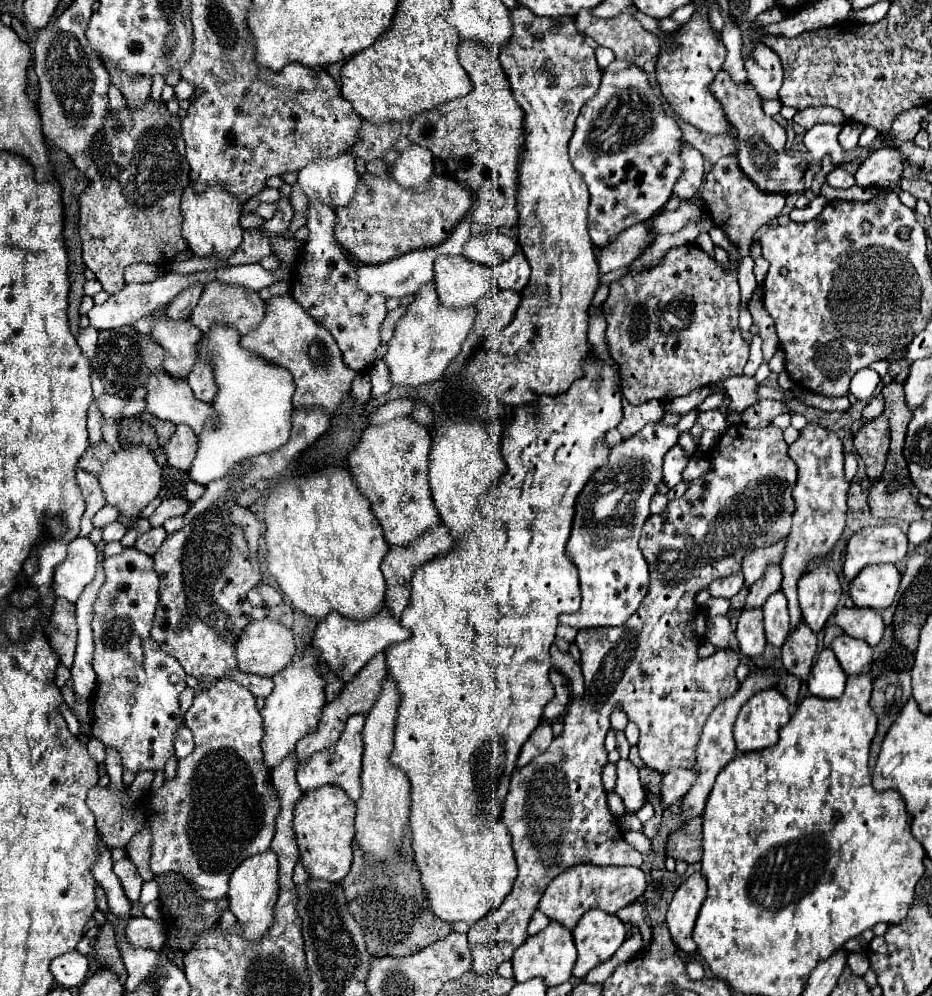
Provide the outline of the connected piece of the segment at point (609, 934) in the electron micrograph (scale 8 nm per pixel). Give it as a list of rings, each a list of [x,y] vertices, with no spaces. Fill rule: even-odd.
[[[593,909],[587,911],[577,923],[573,929],[573,939],[579,951],[573,975],[583,979],[593,967],[611,959],[611,955],[627,939],[627,931],[617,915]]]

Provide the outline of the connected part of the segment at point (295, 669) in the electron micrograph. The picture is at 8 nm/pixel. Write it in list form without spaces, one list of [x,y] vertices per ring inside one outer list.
[[[307,647],[301,657],[293,659],[291,665],[287,665],[281,673],[273,677],[275,689],[265,699],[265,707],[261,709],[263,727],[265,727],[261,749],[265,755],[265,765],[269,769],[279,765],[283,757],[295,749],[295,743],[301,737],[315,731],[315,725],[319,721],[319,711],[327,703],[323,693],[323,677],[321,673],[317,673],[317,665],[319,665],[319,653],[315,653],[313,647]]]

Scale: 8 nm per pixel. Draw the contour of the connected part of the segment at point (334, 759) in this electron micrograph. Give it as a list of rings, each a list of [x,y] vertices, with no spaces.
[[[363,715],[349,717],[339,741],[331,749],[323,749],[323,751],[315,753],[315,757],[311,757],[307,761],[307,765],[301,765],[301,769],[297,771],[297,783],[303,793],[313,791],[321,785],[339,785],[353,801],[359,799],[359,795],[361,795],[361,753],[363,753],[361,731],[363,731],[363,725],[365,725]]]

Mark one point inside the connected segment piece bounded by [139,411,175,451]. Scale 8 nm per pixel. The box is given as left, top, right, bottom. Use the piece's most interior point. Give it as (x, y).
(164, 429)

